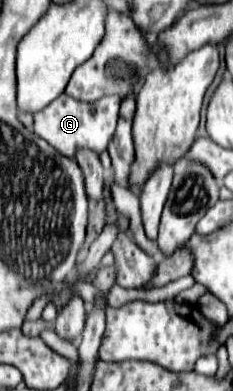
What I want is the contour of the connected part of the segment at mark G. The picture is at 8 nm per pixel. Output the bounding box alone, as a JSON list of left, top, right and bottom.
[34,93,120,159]

